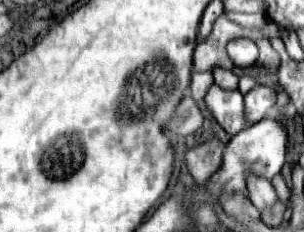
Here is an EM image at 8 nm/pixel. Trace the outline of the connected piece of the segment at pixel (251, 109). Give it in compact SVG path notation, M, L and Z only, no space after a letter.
M256 85L244 95L244 115L248 123L256 123L266 117L266 113L272 109L272 103L276 101L274 89L266 85Z

